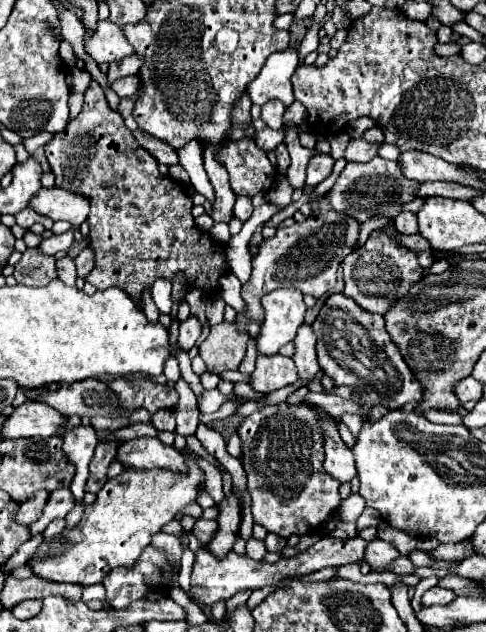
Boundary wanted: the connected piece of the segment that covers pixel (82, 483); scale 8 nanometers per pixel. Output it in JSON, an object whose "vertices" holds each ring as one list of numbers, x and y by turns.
{"vertices":[[76,427,68,435,64,435,64,453,68,461,76,467,76,473,70,483,70,491,76,499,74,509,66,515,66,529,74,529,80,523,80,517,84,513,84,493,86,493,86,481,88,481,88,463,94,457,96,449,96,435,92,427]]}

